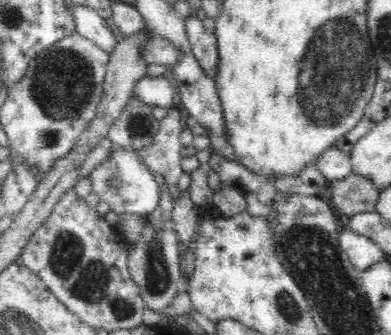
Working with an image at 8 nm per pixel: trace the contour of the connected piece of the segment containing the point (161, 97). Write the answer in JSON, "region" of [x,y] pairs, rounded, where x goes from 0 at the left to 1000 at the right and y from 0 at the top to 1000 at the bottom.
{"region":[[[430,224],[371,227],[343,257],[343,287],[381,316],[440,322],[453,266]]]}

